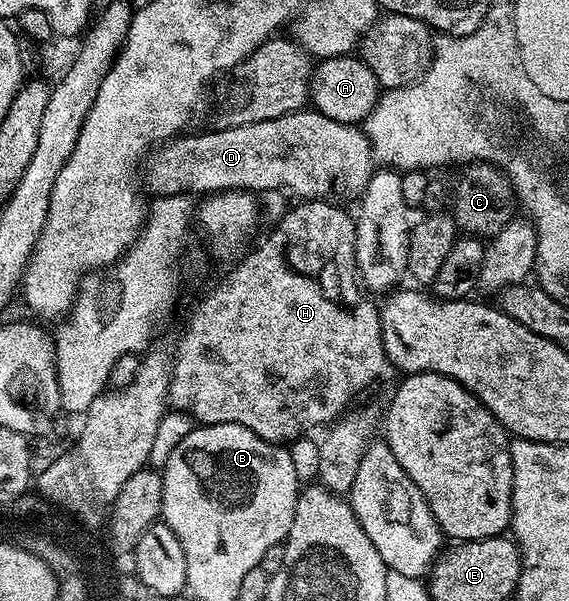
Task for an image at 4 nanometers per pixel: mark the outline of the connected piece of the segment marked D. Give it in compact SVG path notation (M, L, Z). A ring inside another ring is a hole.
M311 108L299 109L268 122L246 123L245 126L213 128L203 134L181 134L161 144L145 166L145 186L150 195L214 194L244 190L261 192L287 188L300 199L320 199L339 186L343 192L358 195L365 189L375 169L371 143L360 127L334 122Z

